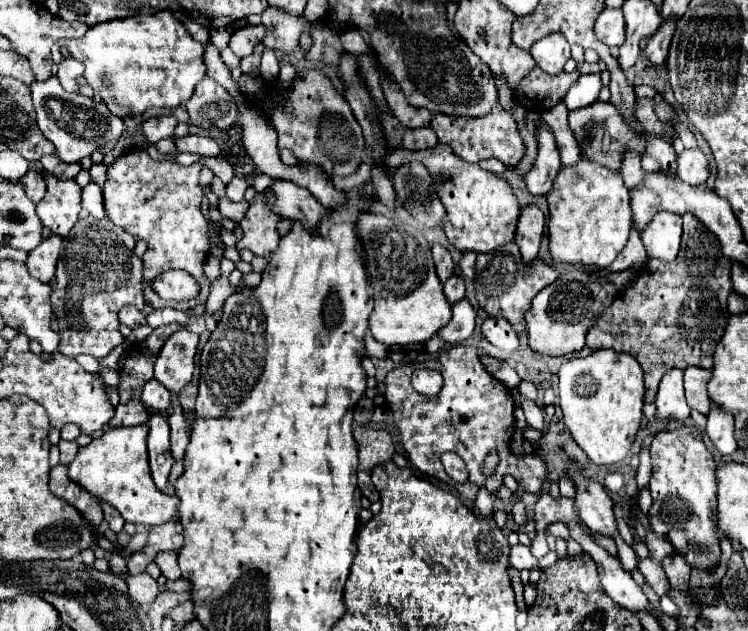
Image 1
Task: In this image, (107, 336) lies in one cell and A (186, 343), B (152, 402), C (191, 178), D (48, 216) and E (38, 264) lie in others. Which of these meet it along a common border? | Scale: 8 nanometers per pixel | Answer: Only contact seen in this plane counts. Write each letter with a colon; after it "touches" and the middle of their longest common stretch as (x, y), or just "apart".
A: apart
B: apart
C: touches (143, 281)
D: touches (71, 230)
E: touches (57, 262)

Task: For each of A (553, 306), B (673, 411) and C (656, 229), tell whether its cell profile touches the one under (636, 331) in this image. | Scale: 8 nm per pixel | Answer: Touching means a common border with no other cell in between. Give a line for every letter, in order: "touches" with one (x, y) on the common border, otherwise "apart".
A: touches (595, 323)
B: touches (661, 378)
C: touches (679, 248)

